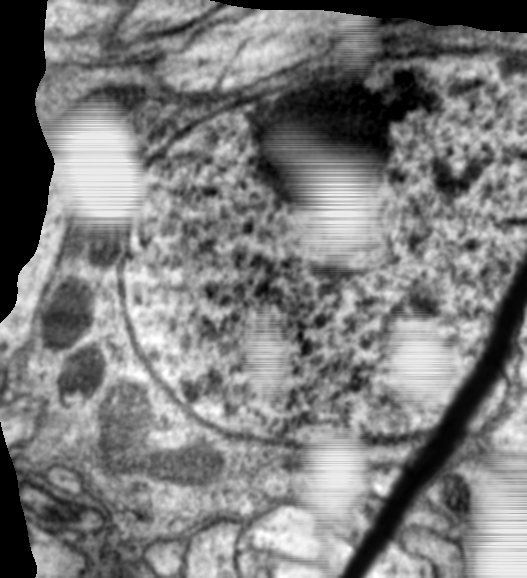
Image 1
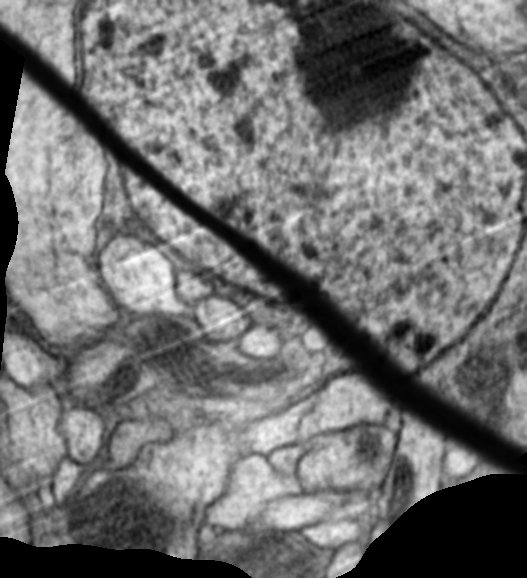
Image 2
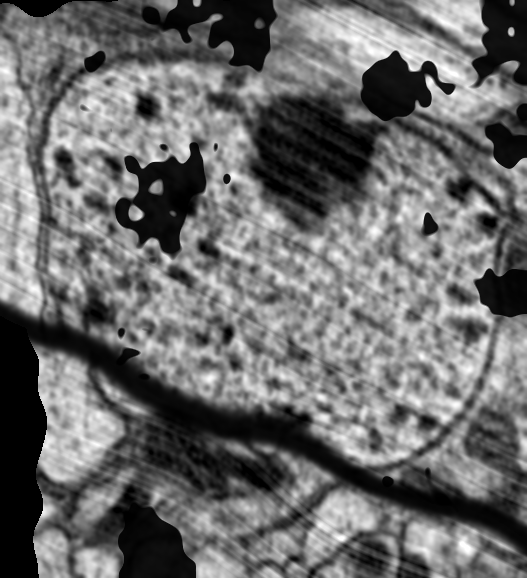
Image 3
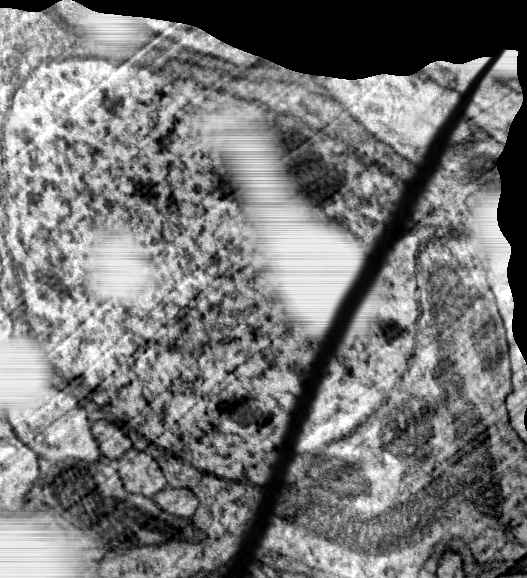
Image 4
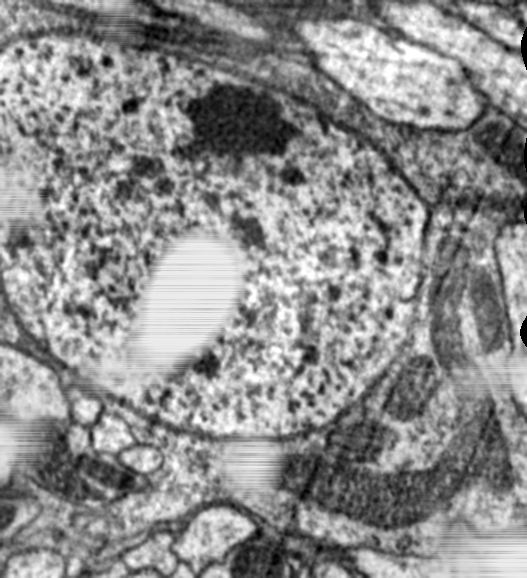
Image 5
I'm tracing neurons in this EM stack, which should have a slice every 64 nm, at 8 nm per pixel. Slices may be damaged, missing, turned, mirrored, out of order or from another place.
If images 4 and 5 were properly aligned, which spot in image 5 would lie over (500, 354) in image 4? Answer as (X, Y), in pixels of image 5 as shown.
(496, 315)

